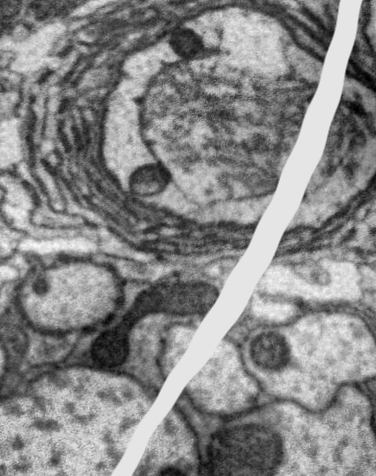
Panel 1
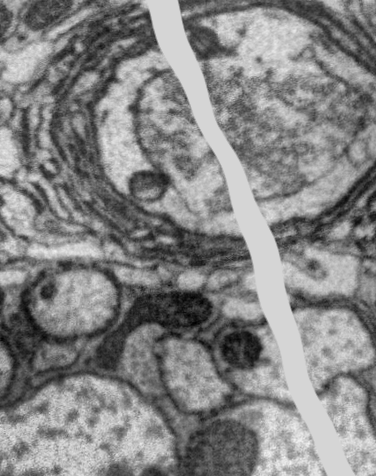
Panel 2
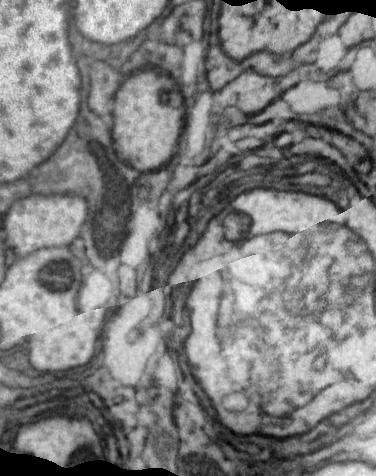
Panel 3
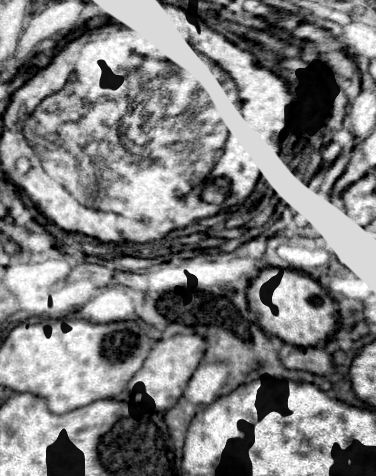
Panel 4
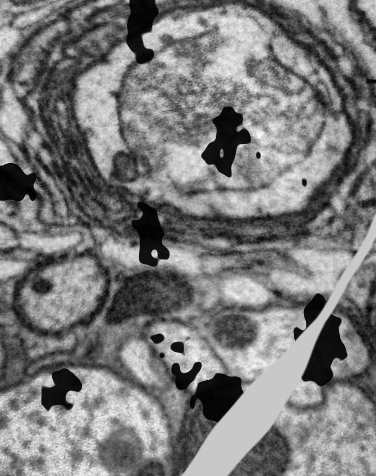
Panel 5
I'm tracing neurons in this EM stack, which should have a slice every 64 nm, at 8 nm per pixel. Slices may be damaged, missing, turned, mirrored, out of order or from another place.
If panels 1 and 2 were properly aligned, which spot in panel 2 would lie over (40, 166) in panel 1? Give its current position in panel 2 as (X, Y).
(41, 174)

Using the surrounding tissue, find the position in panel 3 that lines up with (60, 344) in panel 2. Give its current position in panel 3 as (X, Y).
(109, 97)

